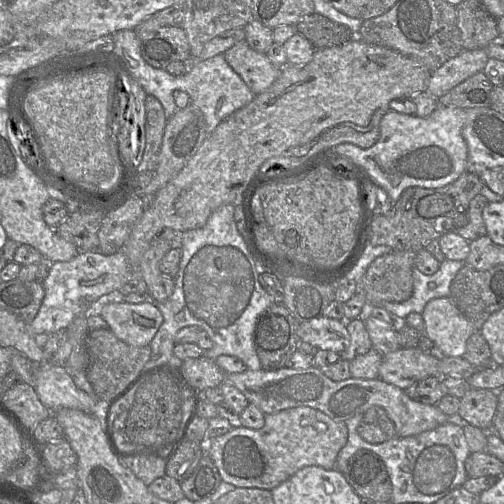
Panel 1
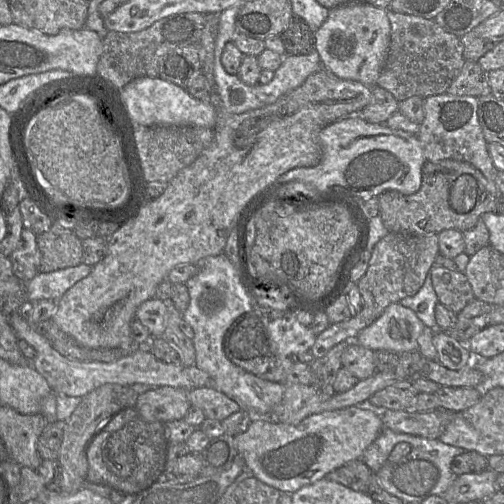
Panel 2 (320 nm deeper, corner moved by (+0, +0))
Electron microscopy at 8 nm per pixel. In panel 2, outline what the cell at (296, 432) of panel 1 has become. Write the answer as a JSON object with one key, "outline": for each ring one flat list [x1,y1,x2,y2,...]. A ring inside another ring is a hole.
{"outline":[[356,405,310,415,298,425,281,423,270,417,253,417,248,430,235,435,234,444,254,477,282,493,292,494,305,485,324,478,331,471,361,459,364,451,376,440,384,428,382,418,370,405]]}

